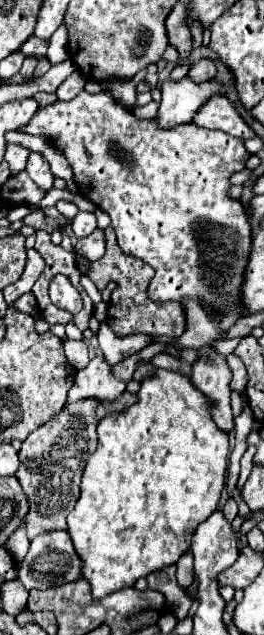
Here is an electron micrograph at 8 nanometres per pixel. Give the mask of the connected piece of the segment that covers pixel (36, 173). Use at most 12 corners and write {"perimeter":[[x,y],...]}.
{"perimeter":[[29,153],[27,175],[45,191],[53,187],[49,163]]}

